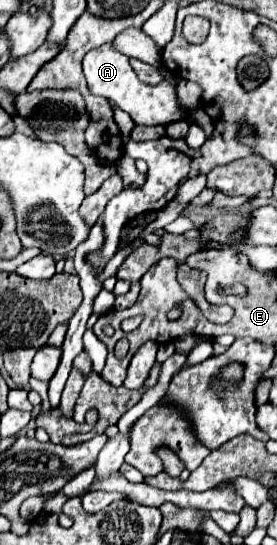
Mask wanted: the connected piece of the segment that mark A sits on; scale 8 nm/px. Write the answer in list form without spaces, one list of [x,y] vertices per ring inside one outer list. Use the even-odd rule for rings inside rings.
[[[111,44],[89,50],[83,58],[83,72],[87,78],[89,90],[93,94],[109,98],[117,108],[127,112],[135,120],[135,124],[157,126],[157,124],[169,124],[173,120],[181,120],[175,86],[169,82],[161,82],[159,86],[147,86],[141,82],[141,86],[139,86],[139,78],[131,68],[129,58],[125,54],[113,50]]]

